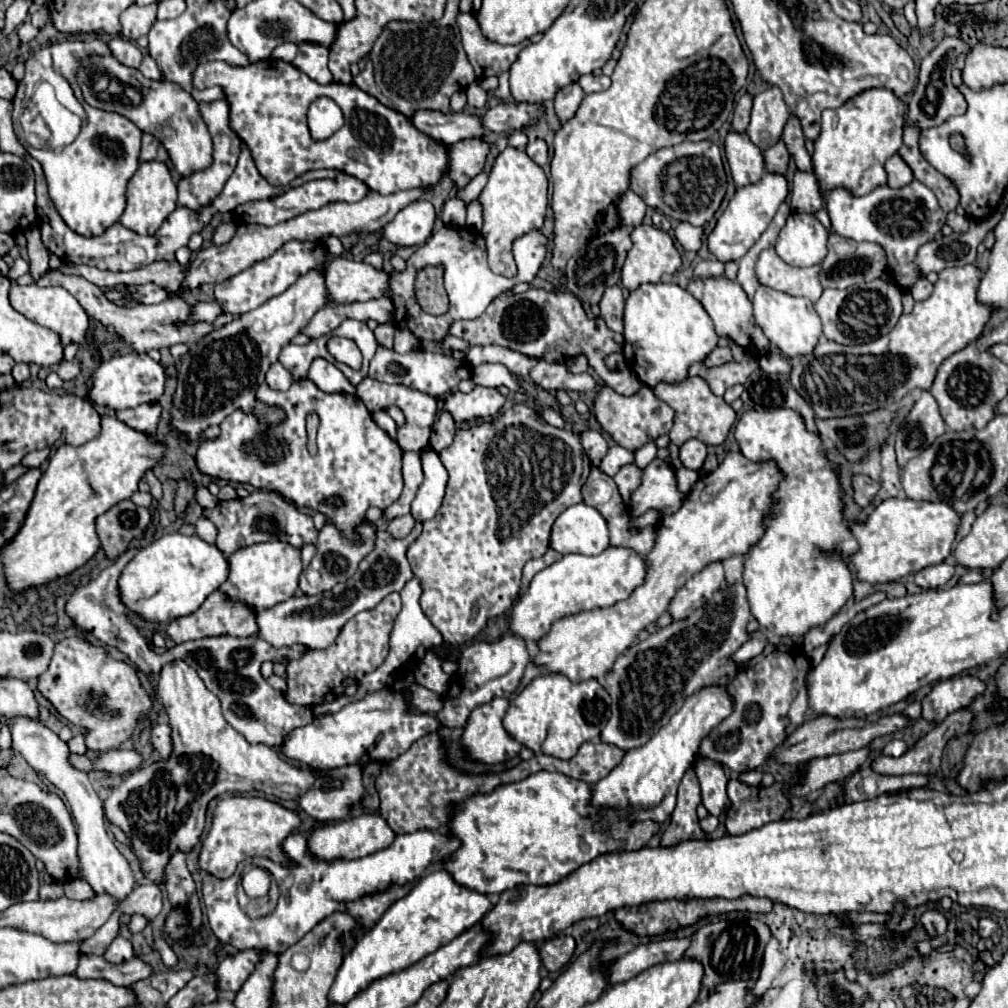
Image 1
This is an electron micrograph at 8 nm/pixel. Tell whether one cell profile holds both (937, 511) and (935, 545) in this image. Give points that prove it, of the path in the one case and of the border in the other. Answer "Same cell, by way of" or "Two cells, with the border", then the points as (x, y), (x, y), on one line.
Same cell, by way of (922, 513)

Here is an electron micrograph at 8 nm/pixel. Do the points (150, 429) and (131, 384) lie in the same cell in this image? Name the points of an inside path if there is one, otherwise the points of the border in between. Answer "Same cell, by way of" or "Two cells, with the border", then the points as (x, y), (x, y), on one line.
Two cells, with the border (113, 412), (115, 410), (137, 407), (138, 405), (143, 405), (144, 403), (158, 402)

